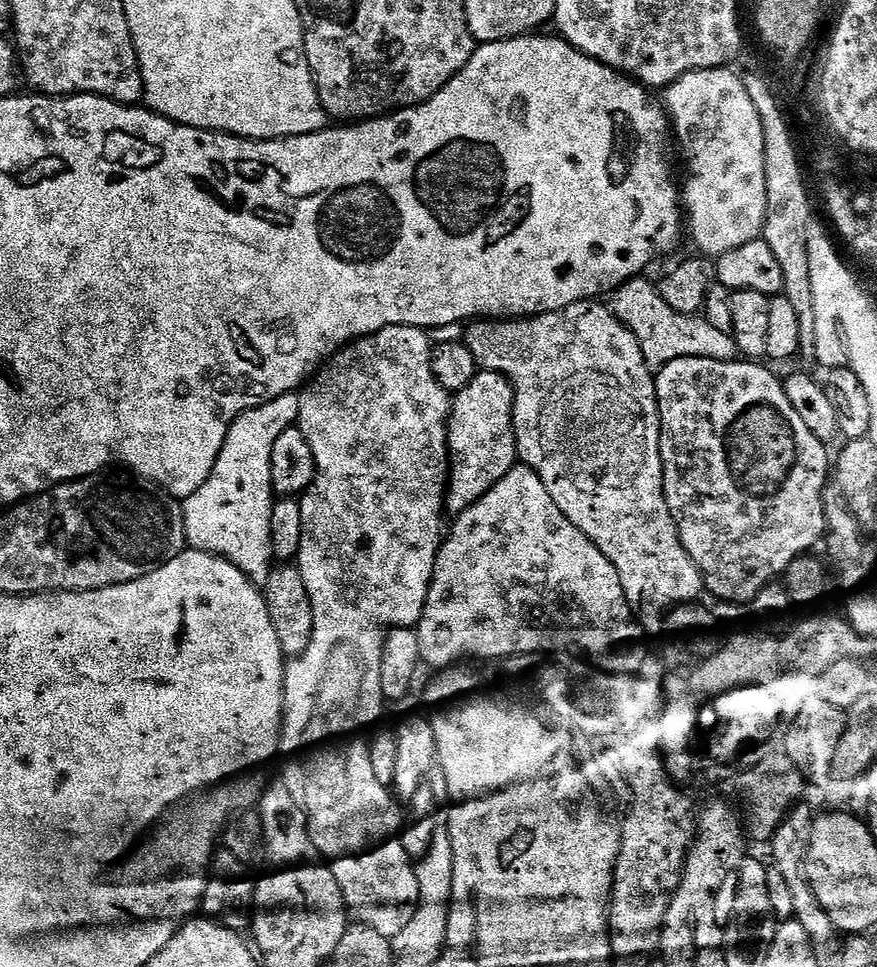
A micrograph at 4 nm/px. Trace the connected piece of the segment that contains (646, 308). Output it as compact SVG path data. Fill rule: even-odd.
M633 278L620 285L610 296L612 312L634 334L644 355L645 364L659 370L674 358L697 356L715 360L737 359L736 343L729 333L717 330L704 320L703 315L678 314L661 298L655 283L647 284L644 278Z

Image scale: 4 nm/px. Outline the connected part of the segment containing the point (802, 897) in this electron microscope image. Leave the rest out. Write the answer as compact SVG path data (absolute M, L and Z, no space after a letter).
M788 814L785 816L783 824L772 836L770 848L772 848L772 860L776 863L773 865L775 871L780 872L782 878L786 878L786 886L790 886L790 898L794 898L794 906L792 907L794 919L802 926L802 930L806 930L806 934L812 940L813 948L823 950L823 948L830 947L832 943L834 943L833 945L837 943L838 929L830 918L830 914L826 914L826 910L822 910L822 906L814 898L814 892L804 874L808 845L812 838L813 817L811 815L794 815Z

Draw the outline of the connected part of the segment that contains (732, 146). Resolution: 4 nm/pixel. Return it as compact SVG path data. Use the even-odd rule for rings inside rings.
M731 67L711 68L710 70L698 70L687 72L680 76L662 92L662 103L668 113L671 131L674 133L674 140L680 143L680 152L684 155L684 164L688 167L688 181L682 184L682 208L686 213L686 232L692 235L696 243L697 253L708 258L715 258L734 250L751 240L761 239L764 231L764 218L766 212L766 178L764 170L764 139L762 138L762 122L758 118L758 110L754 110L754 102L746 90L743 79L732 73Z

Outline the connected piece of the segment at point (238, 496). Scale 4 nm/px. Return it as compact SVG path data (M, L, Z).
M287 392L236 417L228 427L212 473L182 504L182 536L183 539L188 539L187 547L229 560L257 586L263 585L274 567L270 538L270 518L274 503L270 450L274 448L278 434L299 421L299 405L299 395Z

